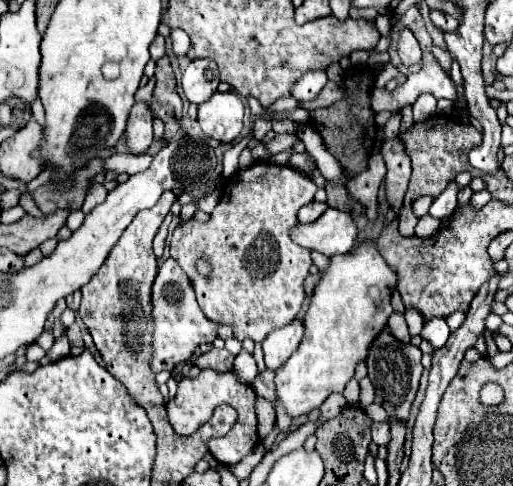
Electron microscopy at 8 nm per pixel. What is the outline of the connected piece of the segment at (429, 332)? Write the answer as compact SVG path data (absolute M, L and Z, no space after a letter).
M432 318L422 330L422 338L428 340L434 348L444 346L448 336L450 336L450 328L448 328L446 320L442 320L442 318Z

